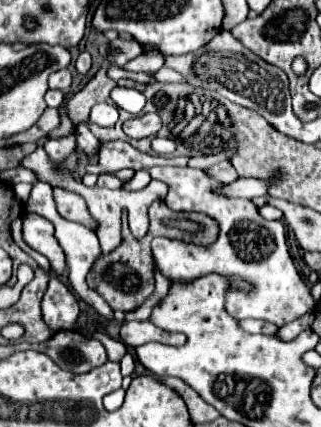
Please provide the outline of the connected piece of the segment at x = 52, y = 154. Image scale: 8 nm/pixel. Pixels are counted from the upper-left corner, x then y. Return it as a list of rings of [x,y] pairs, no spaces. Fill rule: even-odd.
[[[75,134],[45,142],[45,152],[47,152],[49,160],[53,162],[53,166],[59,166],[71,152],[75,152],[75,148],[77,148]]]

